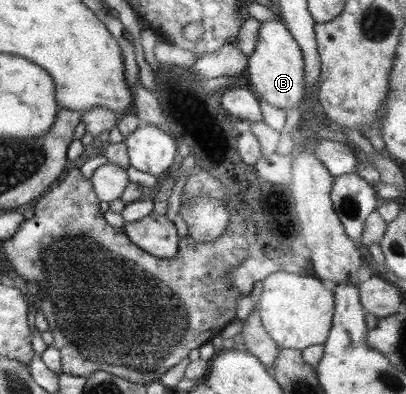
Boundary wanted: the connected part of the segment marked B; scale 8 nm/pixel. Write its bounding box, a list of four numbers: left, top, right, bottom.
[248,20,305,108]

